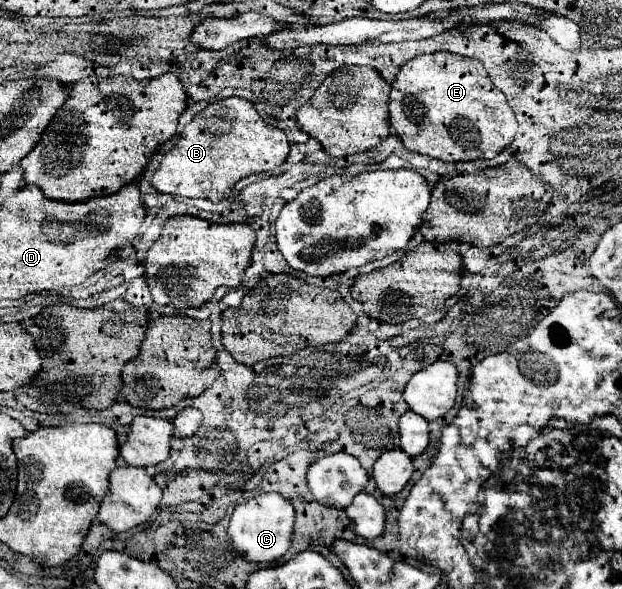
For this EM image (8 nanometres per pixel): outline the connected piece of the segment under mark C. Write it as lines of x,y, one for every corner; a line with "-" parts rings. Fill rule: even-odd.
276,492
260,494
252,500
240,504
230,518
228,534
238,550
238,554
246,562
272,562
286,554
292,540
292,524
294,524
294,508
288,500
284,500
-
254,504
254,506
252,506

